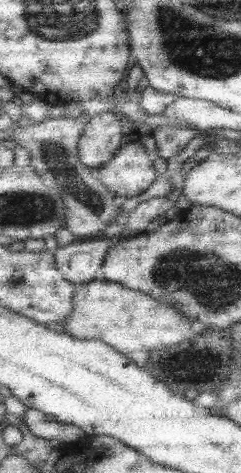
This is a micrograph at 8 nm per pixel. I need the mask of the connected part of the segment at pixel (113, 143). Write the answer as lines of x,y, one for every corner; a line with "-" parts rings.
115,109
89,118
79,143
79,160
89,171
105,165
121,149
123,127

